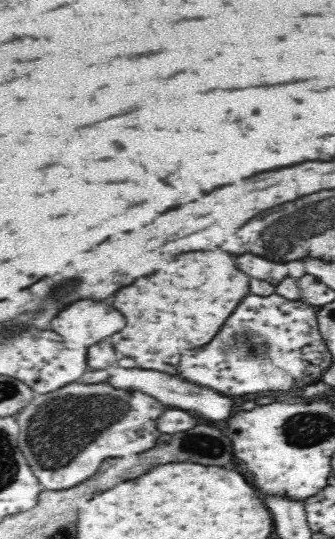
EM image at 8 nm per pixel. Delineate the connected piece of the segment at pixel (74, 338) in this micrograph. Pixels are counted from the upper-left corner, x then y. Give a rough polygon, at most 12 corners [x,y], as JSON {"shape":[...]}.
{"shape":[[78,301],[51,329],[68,349],[88,347],[122,331],[126,321],[104,303]]}

